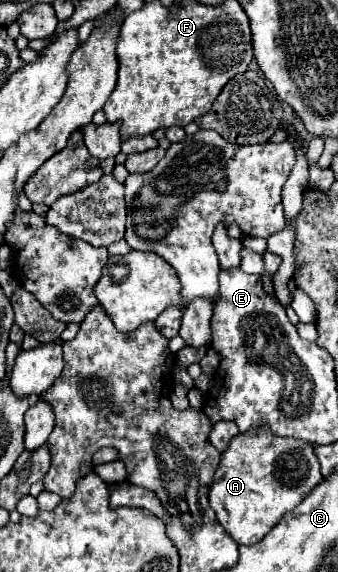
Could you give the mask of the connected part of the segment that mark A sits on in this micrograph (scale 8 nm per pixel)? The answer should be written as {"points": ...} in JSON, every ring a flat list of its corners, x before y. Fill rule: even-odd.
{"points":[[266,429,250,433,250,437,234,437,230,449,222,455,214,483,210,487,210,507,218,523,238,545,254,545,282,517,302,501,314,485,322,481,318,459,310,445,292,437,270,437]]}

